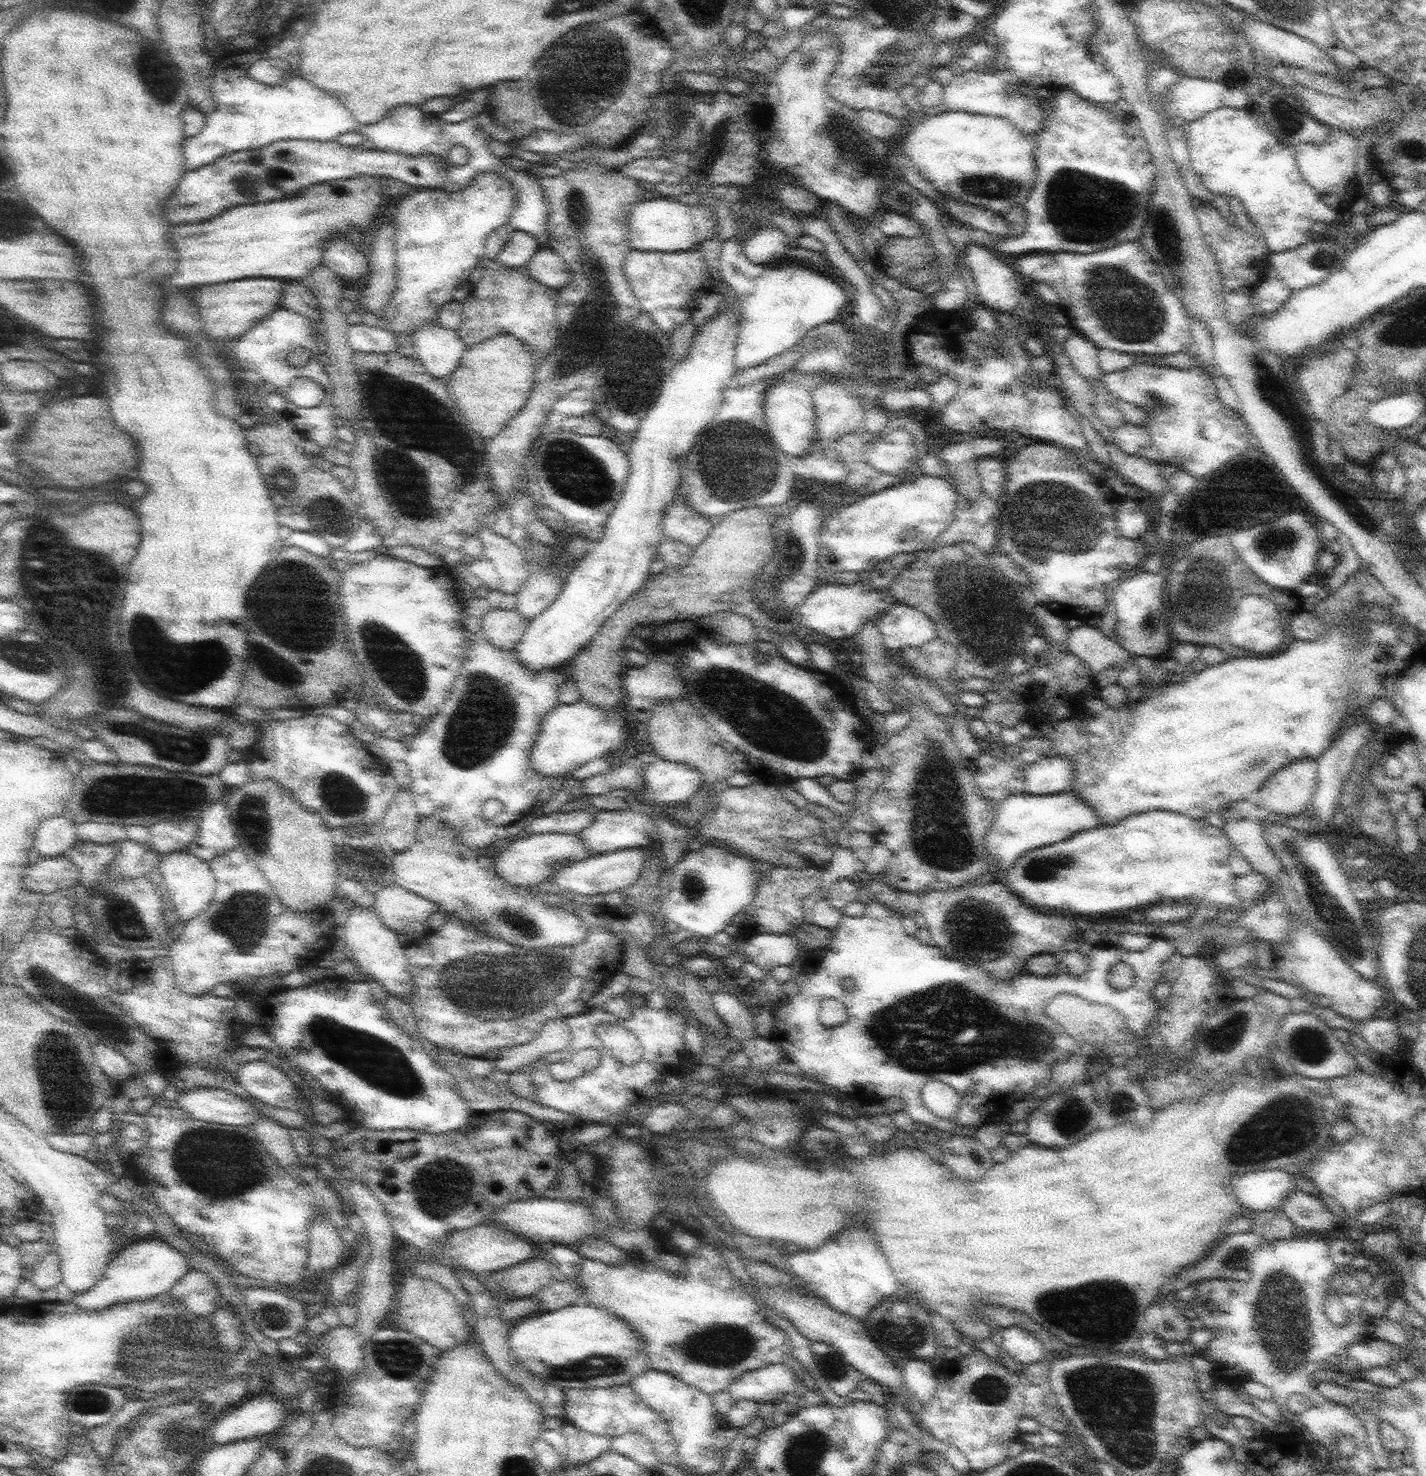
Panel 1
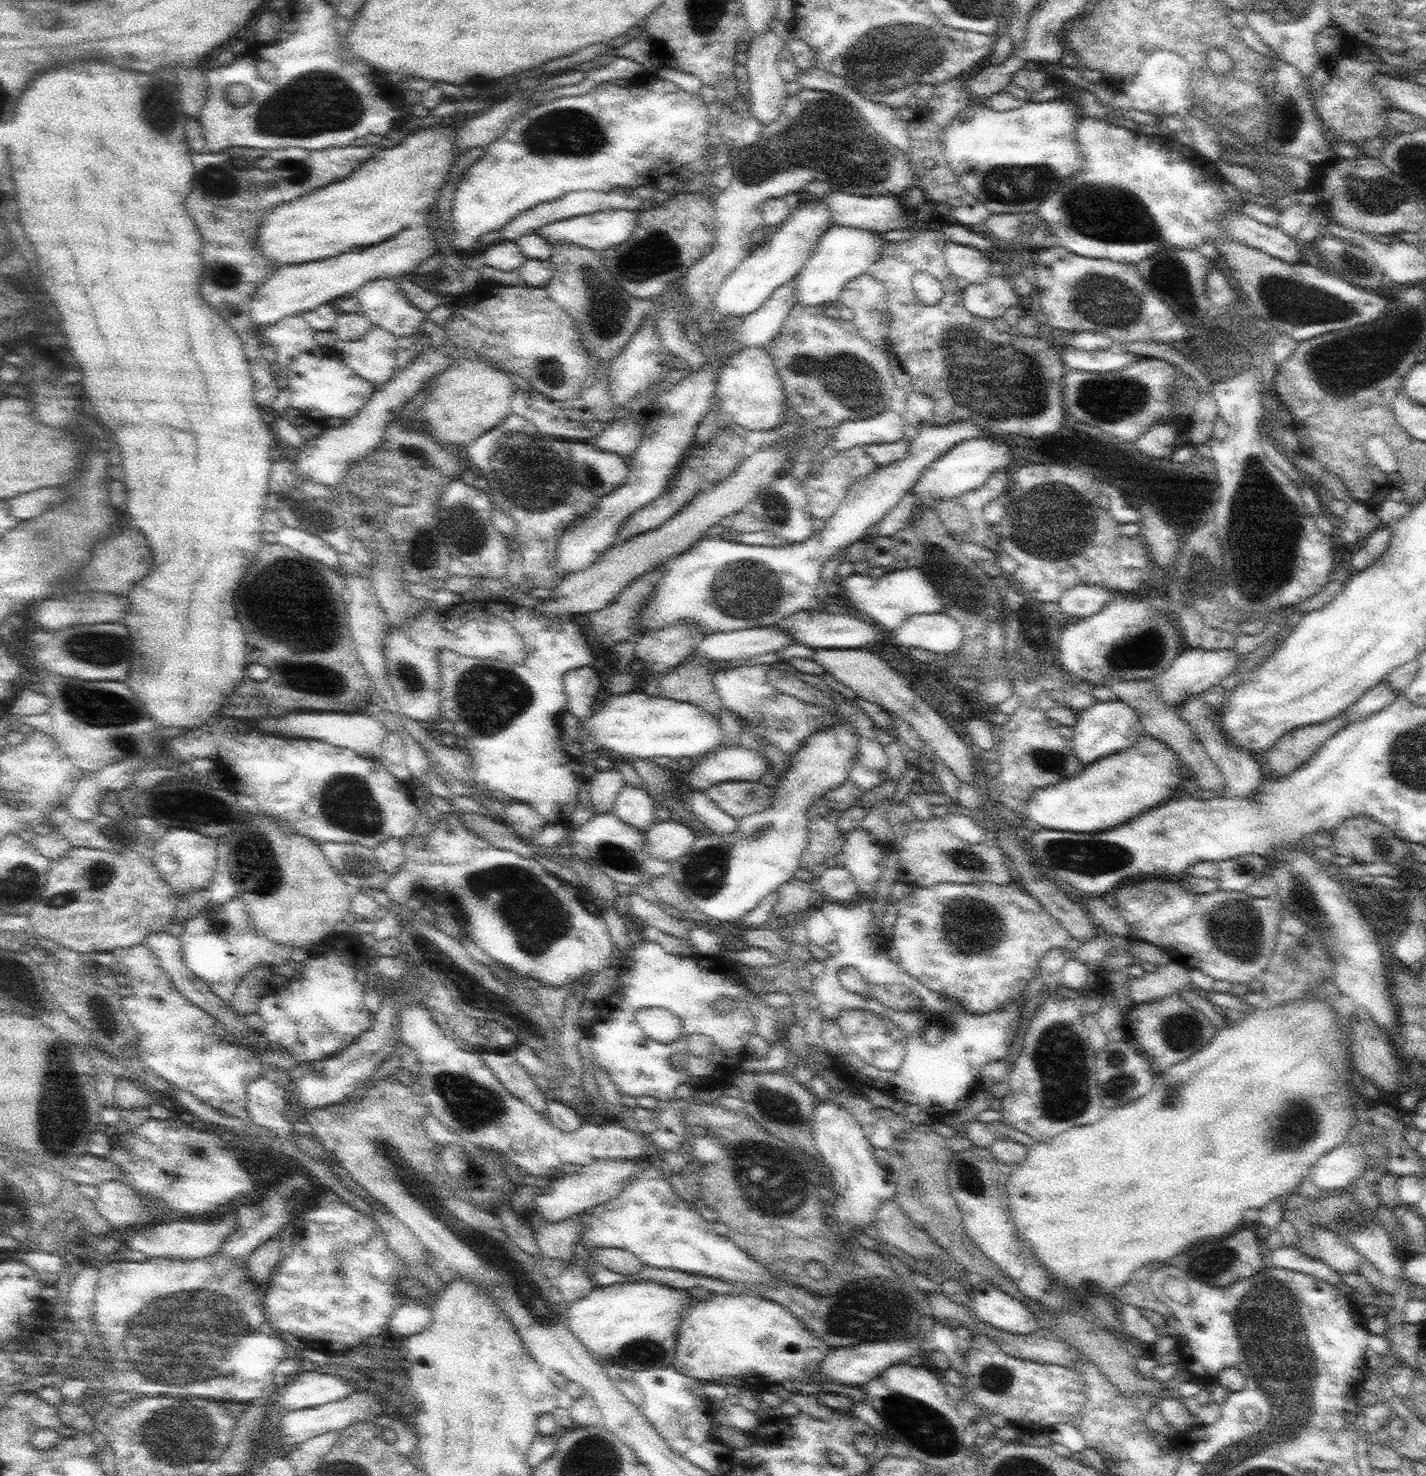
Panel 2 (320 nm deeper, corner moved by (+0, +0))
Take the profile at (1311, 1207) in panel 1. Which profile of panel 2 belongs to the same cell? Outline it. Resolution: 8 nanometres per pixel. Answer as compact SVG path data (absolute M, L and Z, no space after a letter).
M1320 1227L1313 1228L1313 1235L1321 1252L1320 1258L1336 1272L1348 1274L1360 1270L1362 1256L1347 1238Z

